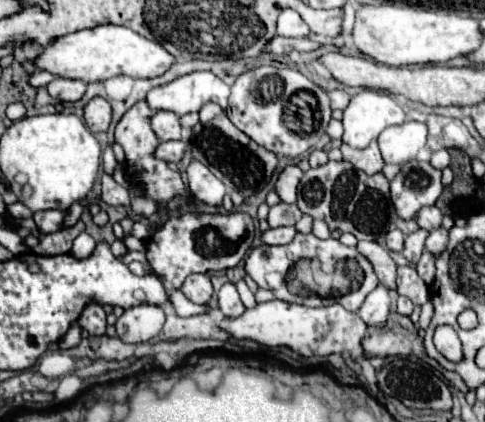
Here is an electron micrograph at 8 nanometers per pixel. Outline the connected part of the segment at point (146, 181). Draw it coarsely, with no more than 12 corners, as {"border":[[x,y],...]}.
{"border":[[146,101],[116,125],[126,171],[160,205],[184,191],[178,171],[152,153]]}

